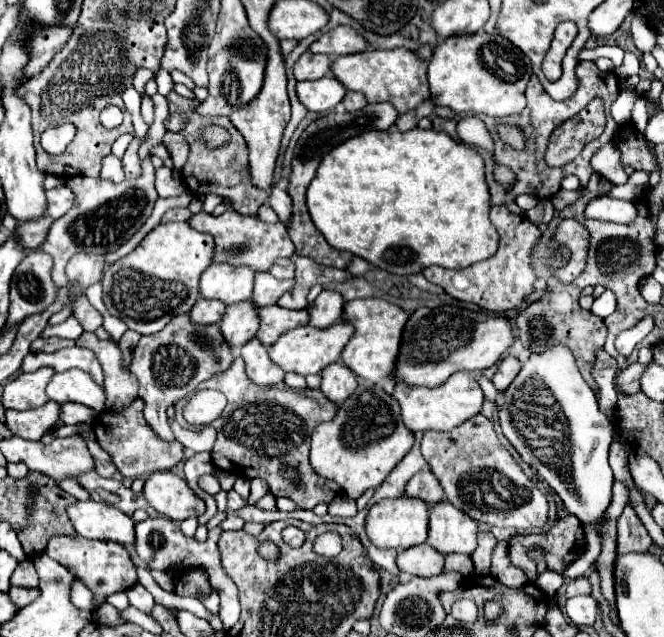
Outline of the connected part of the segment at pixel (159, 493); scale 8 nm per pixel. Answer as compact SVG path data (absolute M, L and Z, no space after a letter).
M154 472L144 480L144 498L160 514L170 520L182 522L190 516L206 512L204 500L200 500L184 478L172 472Z

